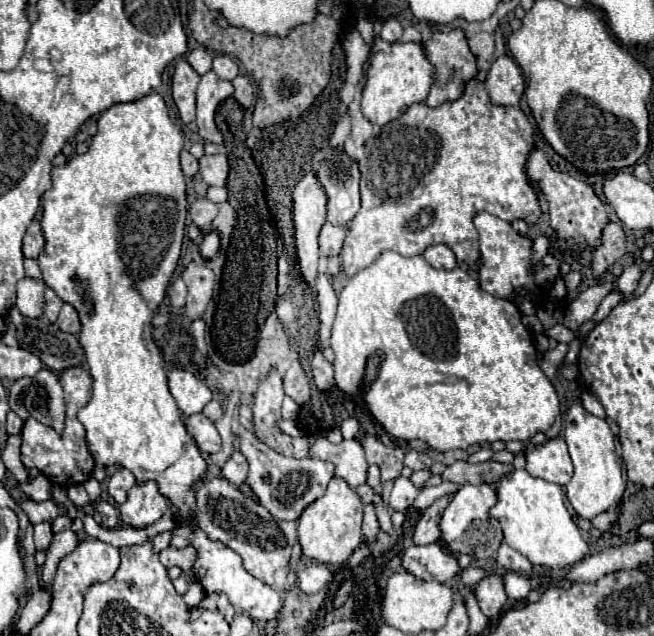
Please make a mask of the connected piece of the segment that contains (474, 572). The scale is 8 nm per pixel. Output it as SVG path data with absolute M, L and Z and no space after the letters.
M466 569L466 571L462 571L462 583L474 587L484 575L486 575L484 569Z

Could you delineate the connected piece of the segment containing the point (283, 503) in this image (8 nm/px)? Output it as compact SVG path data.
M244 431L242 435L238 435L238 445L250 463L246 483L260 499L260 505L264 505L278 519L298 519L304 507L308 507L312 501L324 495L328 481L334 477L332 463L314 457L304 459L284 457L274 449L270 449L266 443L262 443L262 439L258 439L252 431Z

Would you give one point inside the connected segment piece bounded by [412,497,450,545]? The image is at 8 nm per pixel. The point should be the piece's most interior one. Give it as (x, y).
(427, 531)

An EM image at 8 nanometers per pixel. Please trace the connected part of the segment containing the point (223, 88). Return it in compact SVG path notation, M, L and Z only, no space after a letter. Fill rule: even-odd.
M208 71L206 75L202 75L198 91L196 91L196 123L198 123L198 133L202 139L214 143L214 145L222 145L222 133L218 131L214 120L217 108L226 100L226 97L232 96L234 93L234 85L230 81L218 79L218 75L214 75L214 71Z

